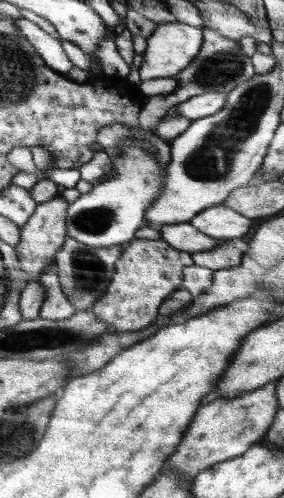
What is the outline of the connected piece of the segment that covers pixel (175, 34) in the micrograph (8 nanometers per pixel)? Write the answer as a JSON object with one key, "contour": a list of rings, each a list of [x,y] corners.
{"contour":[[[179,21],[158,24],[155,31],[146,39],[147,47],[142,53],[142,64],[138,67],[141,81],[173,77],[185,70],[199,53],[203,36],[203,27],[190,26]]]}

